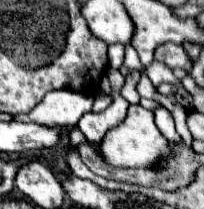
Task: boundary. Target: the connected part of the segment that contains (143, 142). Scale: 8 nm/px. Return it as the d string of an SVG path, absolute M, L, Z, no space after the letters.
M140 104L129 106L126 120L118 128L112 128L104 136L104 140L100 144L100 150L102 150L104 162L112 168L164 170L166 168L164 162L172 156L170 142L162 136L162 132L158 130L158 126L154 122L154 112L150 112Z

